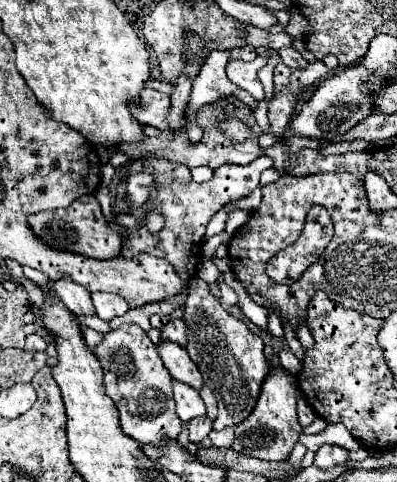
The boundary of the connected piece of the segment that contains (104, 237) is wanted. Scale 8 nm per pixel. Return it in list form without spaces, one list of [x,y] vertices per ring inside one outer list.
[[[82,195],[70,207],[64,209],[52,209],[28,215],[28,225],[40,241],[58,251],[70,251],[92,259],[114,259],[120,255],[122,249],[120,235],[112,231],[104,221],[100,203],[96,201],[94,195]]]

